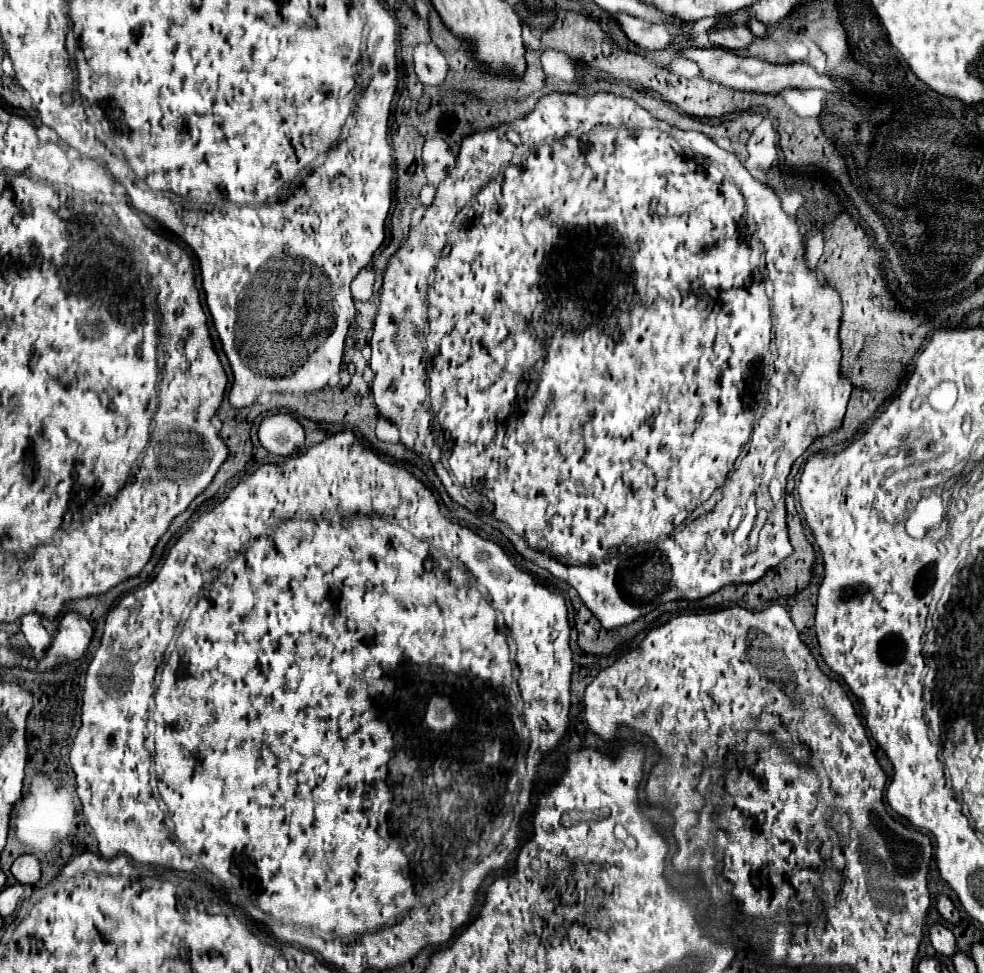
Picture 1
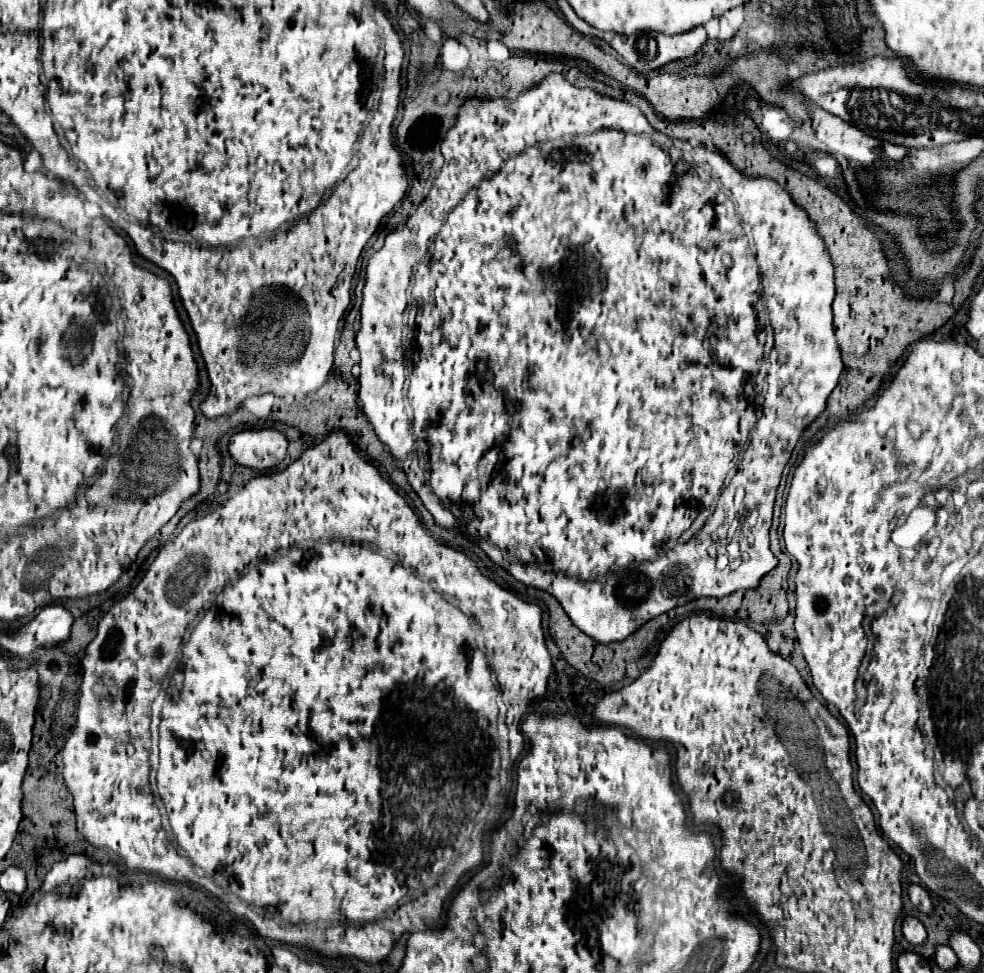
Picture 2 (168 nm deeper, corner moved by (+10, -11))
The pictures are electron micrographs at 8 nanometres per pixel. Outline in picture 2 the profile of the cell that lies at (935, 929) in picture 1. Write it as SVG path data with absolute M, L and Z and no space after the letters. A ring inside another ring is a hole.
M905 917L905 921L903 921L903 935L913 945L923 945L925 939L927 939L927 931L925 931L923 923L919 919L915 919L915 917Z

